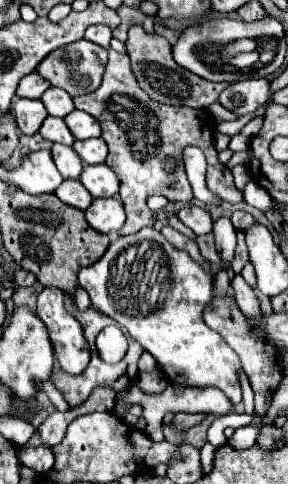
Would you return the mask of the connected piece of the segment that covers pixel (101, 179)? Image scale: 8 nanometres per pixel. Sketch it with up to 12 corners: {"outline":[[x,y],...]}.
{"outline":[[87,165],[79,177],[93,197],[113,197],[117,175],[107,165]]}

